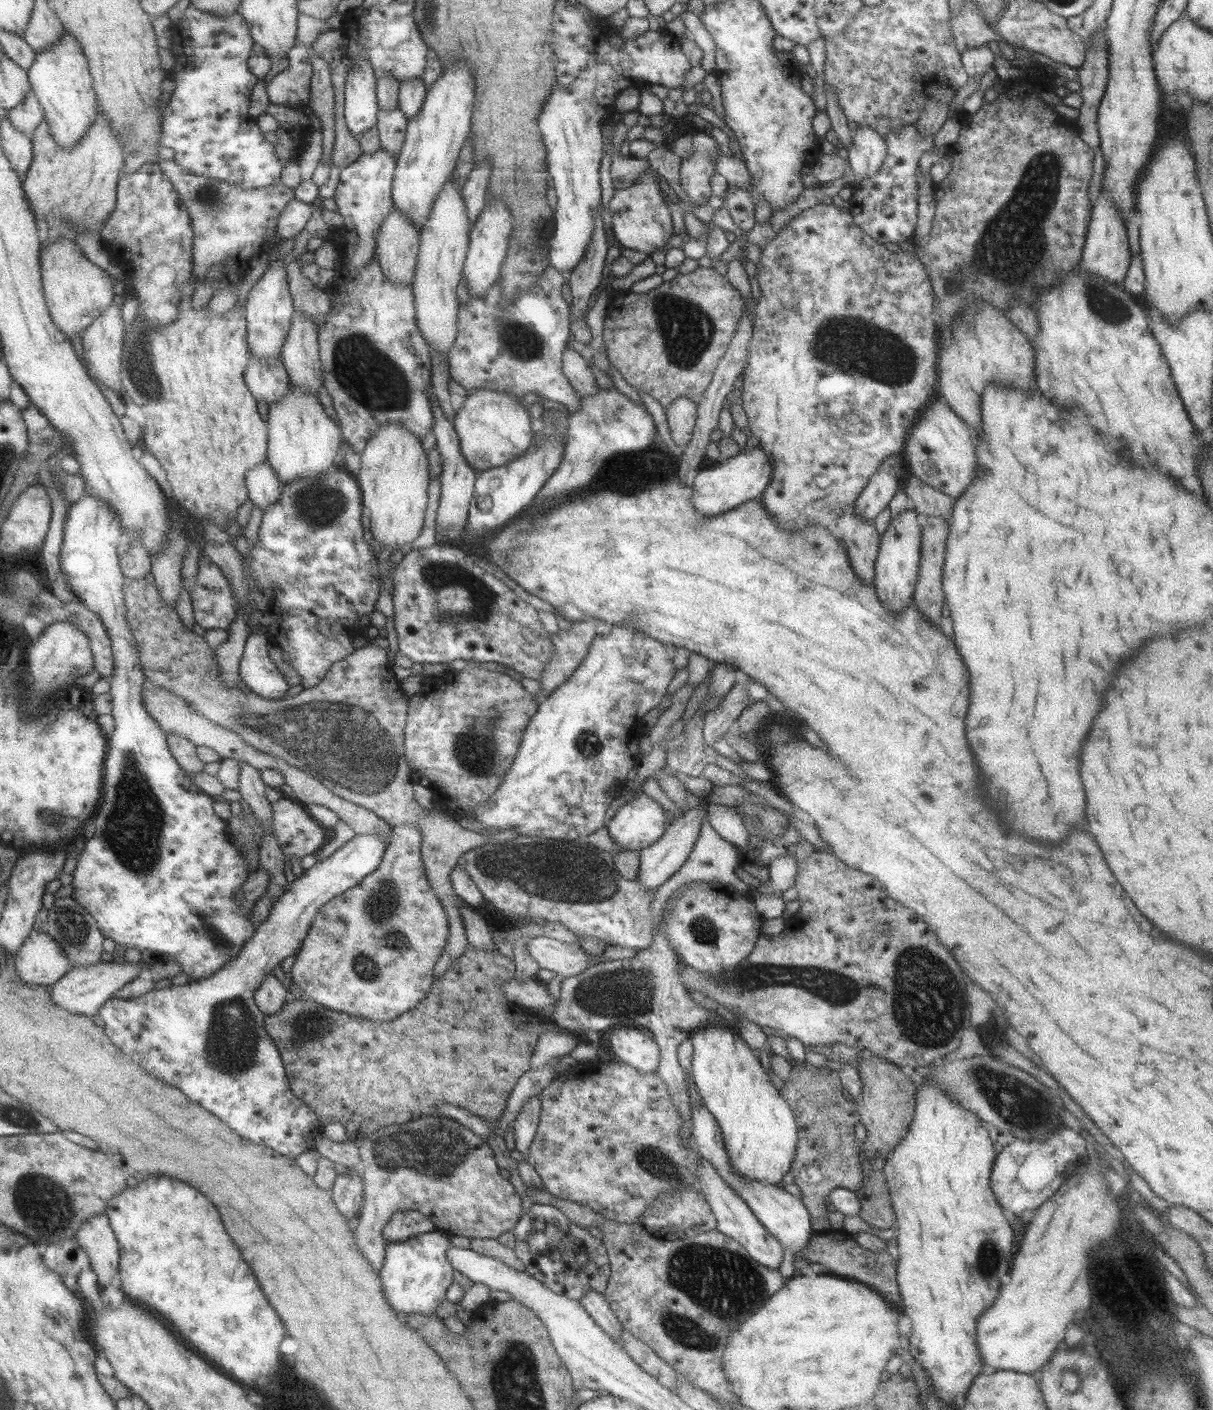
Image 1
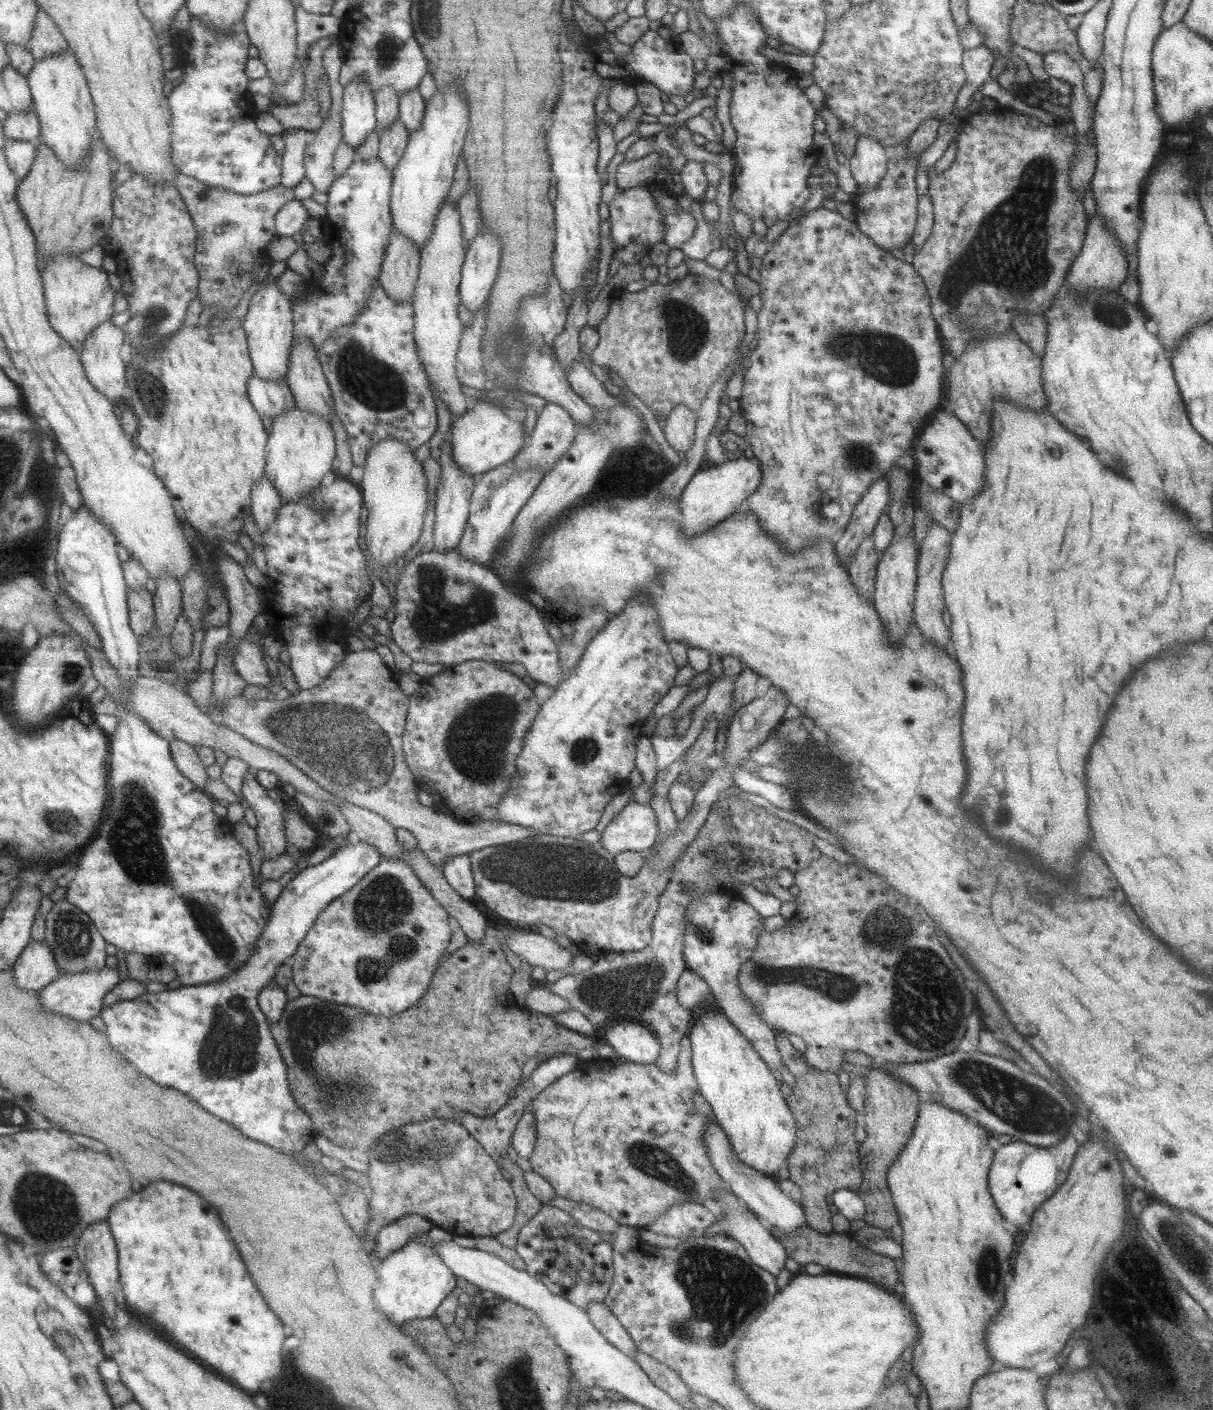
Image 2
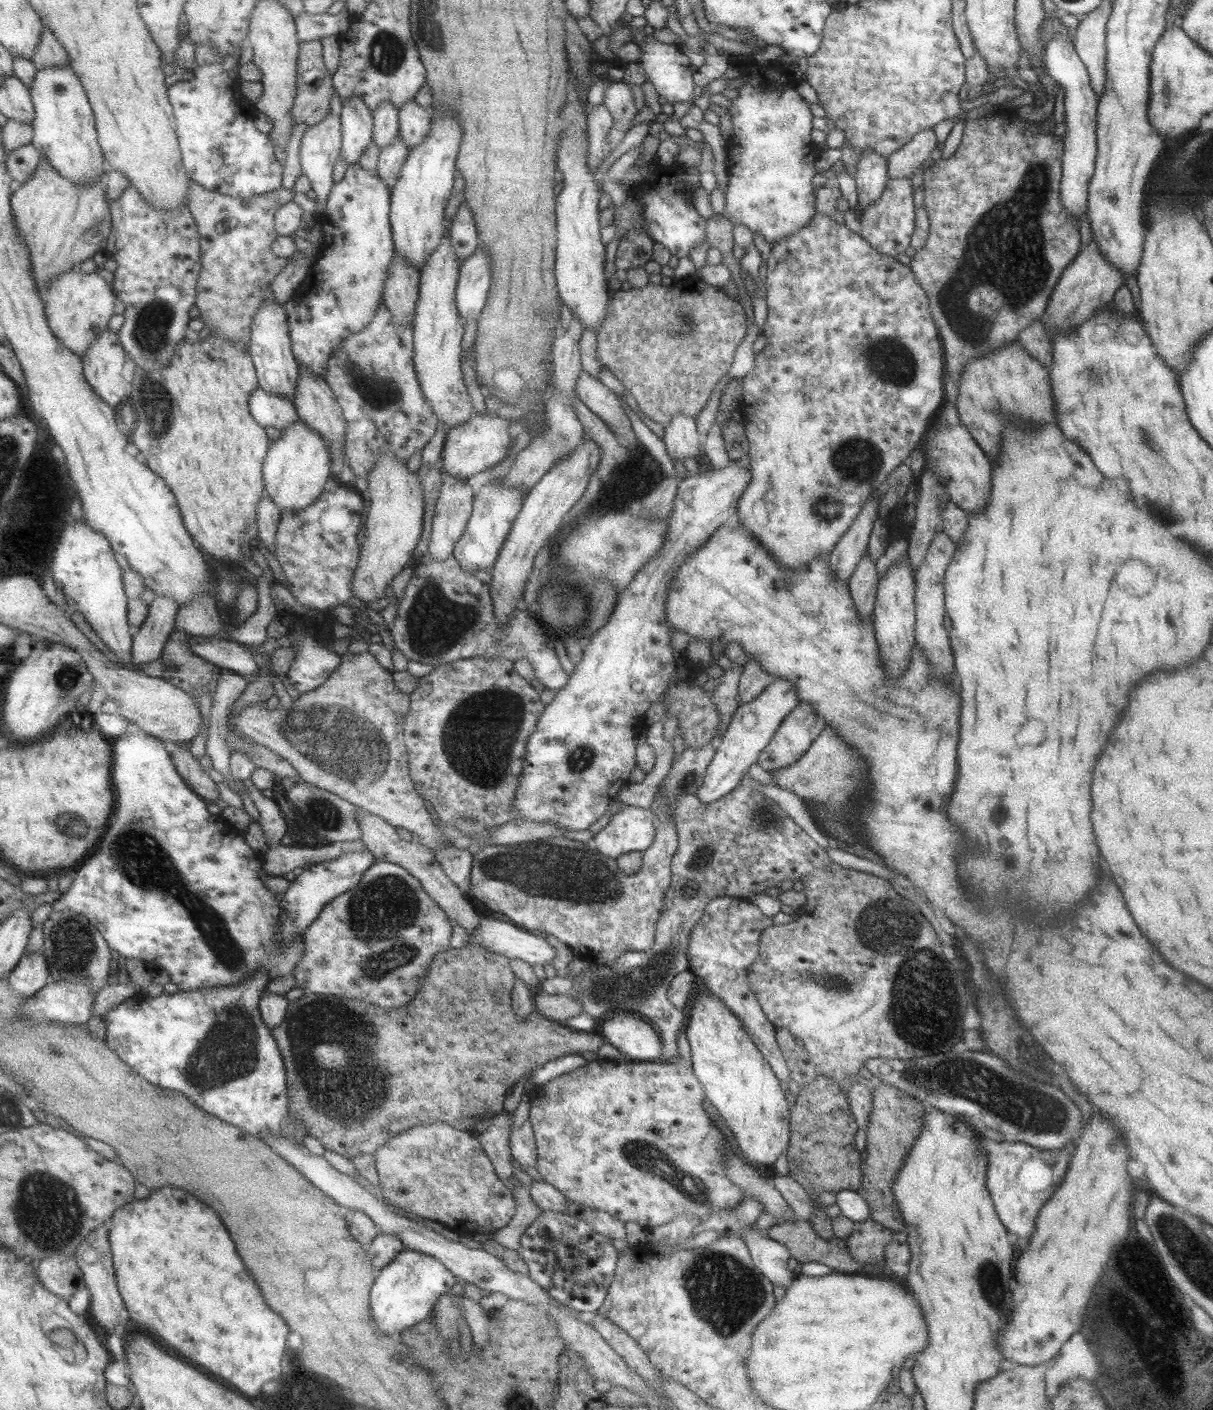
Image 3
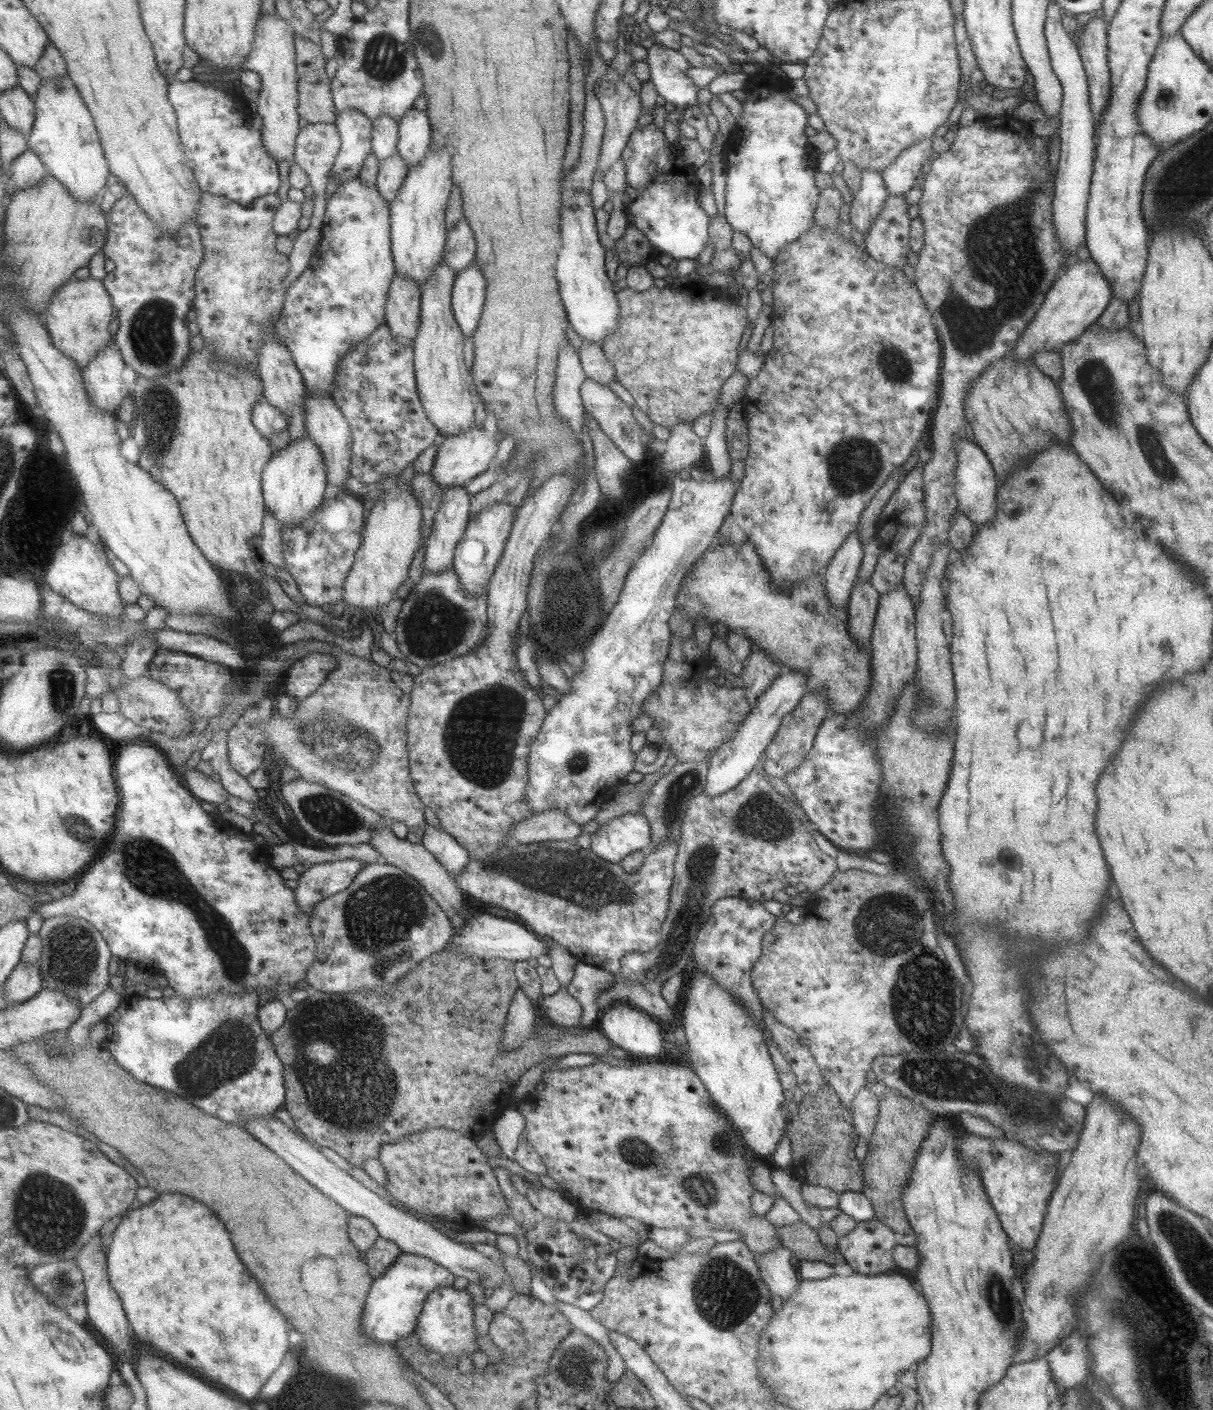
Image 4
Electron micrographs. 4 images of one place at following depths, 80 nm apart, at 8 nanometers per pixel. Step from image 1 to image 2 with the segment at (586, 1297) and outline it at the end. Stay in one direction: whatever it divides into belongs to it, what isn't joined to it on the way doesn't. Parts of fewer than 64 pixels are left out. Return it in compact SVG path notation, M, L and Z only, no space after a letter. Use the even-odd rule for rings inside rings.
M590 1302L585 1311L595 1330L598 1330L611 1346L629 1356L631 1360L636 1360L635 1343L602 1302Z

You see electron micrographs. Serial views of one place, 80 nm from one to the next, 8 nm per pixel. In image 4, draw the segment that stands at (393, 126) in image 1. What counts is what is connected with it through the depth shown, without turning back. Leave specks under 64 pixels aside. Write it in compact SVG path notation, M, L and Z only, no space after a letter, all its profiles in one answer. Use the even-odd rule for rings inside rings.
M396 152L378 163L375 185L379 196L382 196L387 204L397 196L397 191L401 188L407 171L401 157Z

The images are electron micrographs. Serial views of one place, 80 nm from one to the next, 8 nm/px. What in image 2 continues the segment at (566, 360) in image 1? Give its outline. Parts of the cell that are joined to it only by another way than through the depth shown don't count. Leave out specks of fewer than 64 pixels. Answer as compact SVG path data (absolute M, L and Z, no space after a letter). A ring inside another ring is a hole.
M580 359L573 363L571 370L566 373L566 379L570 383L571 390L594 410L609 410L617 403L618 398L605 391L603 383L595 379L589 367Z

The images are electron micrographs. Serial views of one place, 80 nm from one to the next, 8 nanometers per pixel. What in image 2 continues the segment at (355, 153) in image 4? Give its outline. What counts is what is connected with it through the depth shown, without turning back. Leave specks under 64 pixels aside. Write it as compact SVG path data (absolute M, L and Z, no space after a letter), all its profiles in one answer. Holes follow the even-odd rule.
M361 80L347 83L342 93L342 141L356 148L371 134L376 125L374 95Z

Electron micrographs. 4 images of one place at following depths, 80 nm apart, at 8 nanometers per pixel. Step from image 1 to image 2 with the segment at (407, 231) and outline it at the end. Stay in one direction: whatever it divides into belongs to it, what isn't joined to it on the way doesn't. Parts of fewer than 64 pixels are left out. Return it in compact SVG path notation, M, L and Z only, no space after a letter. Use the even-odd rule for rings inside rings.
M391 224L378 282L393 301L412 300L418 279L419 250Z

